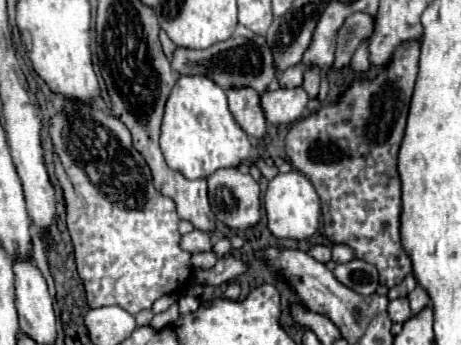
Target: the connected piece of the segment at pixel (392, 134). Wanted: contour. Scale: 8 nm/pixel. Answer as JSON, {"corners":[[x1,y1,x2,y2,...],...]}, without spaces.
{"corners":[[410,41,398,47,392,61,374,81,354,81,338,103,320,107,316,113,296,121,286,135,286,153,292,165,302,171,316,187,322,199,324,233,332,243,344,243,354,251,356,259,372,263,380,273,380,283,394,287,412,271,412,263,400,243,400,177,396,169,398,149,404,137,410,99,418,75,420,45]]}

